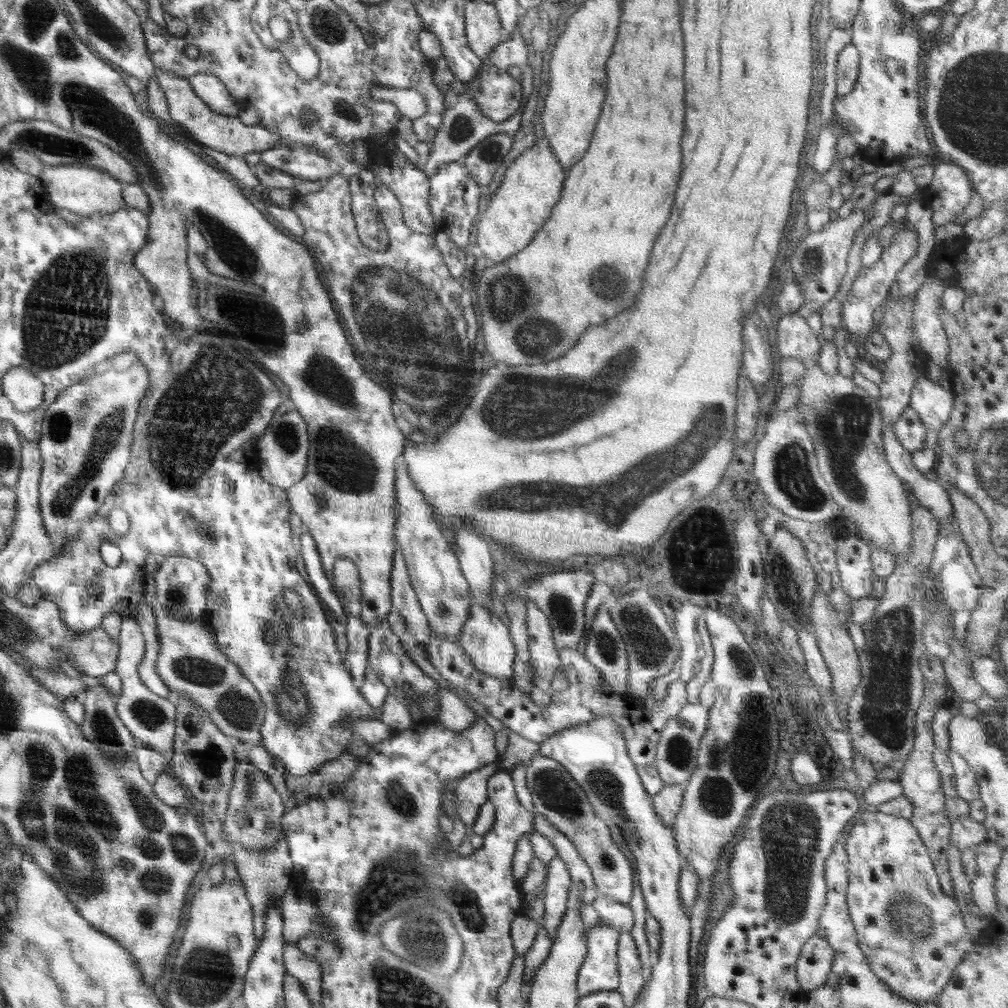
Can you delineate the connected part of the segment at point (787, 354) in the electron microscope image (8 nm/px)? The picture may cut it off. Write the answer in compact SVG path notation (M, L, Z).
M799 312L782 315L777 329L778 353L782 360L800 358L809 363L821 353L821 336L812 331Z

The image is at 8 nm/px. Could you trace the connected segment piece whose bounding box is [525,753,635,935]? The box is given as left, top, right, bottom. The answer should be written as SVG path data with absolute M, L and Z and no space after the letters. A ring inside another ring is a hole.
M538 753L526 766L525 779L532 796L534 810L545 816L559 832L567 836L576 846L576 851L582 856L593 875L595 888L582 890L580 900L583 904L578 909L584 929L590 935L590 930L602 922L601 916L596 912L592 903L599 894L602 894L618 903L629 904L632 890L634 890L632 878L634 878L635 871L628 861L628 856L625 856L614 844L614 838L608 832L608 824L595 815L586 793L557 760Z

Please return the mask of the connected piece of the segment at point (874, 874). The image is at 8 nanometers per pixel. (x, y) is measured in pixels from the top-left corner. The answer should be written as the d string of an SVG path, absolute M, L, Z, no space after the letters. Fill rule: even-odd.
M880 810L877 812L865 811L852 826L852 830L850 830L848 838L846 838L845 850L849 861L847 867L849 885L847 886L846 894L848 911L851 921L855 926L859 947L862 949L864 956L866 956L872 973L878 976L880 980L883 980L892 991L906 1000L928 1002L939 996L944 990L946 983L952 978L952 974L954 974L956 968L960 965L960 961L964 960L965 956L974 948L975 942L972 941L970 934L966 931L962 913L960 912L961 909L956 900L942 893L939 878L932 865L932 860L919 838L916 828L913 828L913 824L907 818L886 814Z

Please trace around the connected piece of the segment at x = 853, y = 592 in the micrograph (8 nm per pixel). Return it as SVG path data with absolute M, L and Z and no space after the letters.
M846 535L836 541L834 557L841 587L851 599L871 594L875 574L871 565L871 548L860 536Z

